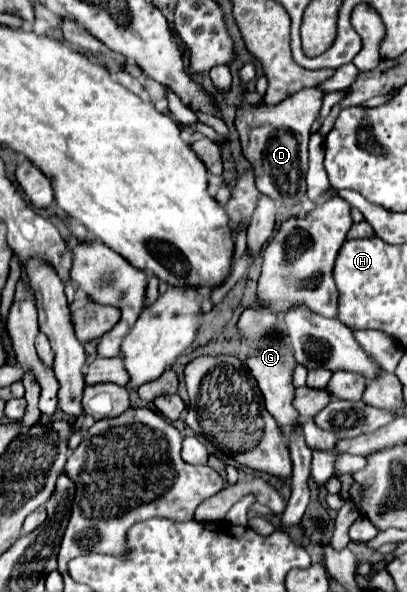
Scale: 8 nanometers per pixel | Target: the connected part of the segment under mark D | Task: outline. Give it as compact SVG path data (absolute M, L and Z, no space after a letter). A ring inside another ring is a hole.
M308 88L296 92L292 98L280 102L280 106L258 106L254 110L240 108L236 114L236 130L240 134L242 150L256 174L256 188L272 198L294 196L306 192L308 170L308 136L310 126L318 118L324 92L320 88Z

